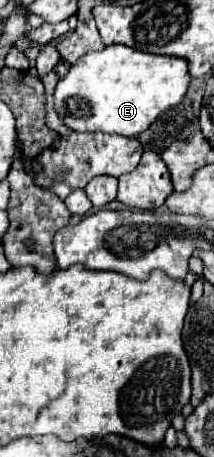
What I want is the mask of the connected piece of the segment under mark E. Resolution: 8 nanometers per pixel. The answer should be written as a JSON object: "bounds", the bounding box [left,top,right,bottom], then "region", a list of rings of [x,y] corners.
{"bounds":[54,45,190,137],"region":[[[110,45],[76,61],[54,91],[60,119],[74,131],[104,131],[136,137],[146,131],[166,109],[178,105],[190,85],[184,59],[170,55],[148,55],[132,47]]]}

